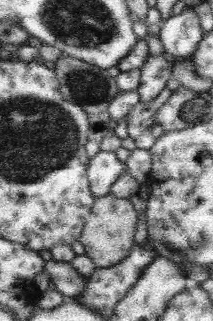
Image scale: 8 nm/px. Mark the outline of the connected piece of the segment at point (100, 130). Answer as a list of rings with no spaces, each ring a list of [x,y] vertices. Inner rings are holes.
[[[63,53],[62,57],[54,63],[54,66],[54,71],[60,80],[60,91],[64,93],[64,97],[77,105],[81,105],[85,112],[88,112],[92,126],[88,132],[87,151],[92,158],[102,151],[101,142],[110,131],[109,124],[111,124],[112,118],[108,107],[110,101],[121,91],[116,83],[116,77],[111,76],[105,69],[69,56],[67,53]]]

